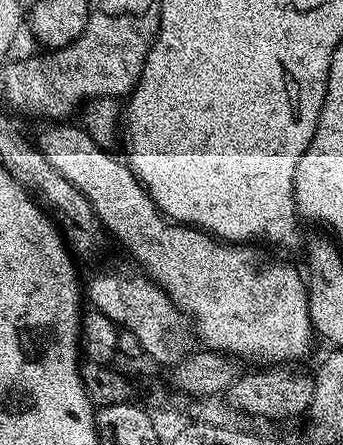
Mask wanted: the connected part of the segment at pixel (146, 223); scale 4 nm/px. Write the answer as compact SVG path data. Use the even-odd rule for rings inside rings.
M56 122L48 128L40 136L38 147L41 154L46 158L46 162L50 162L50 166L54 166L54 170L58 170L58 174L62 174L62 178L66 178L66 182L70 182L76 189L81 192L86 199L92 203L92 208L96 212L96 217L100 219L100 223L104 225L107 235L112 236L141 264L139 267L143 269L149 280L161 288L170 299L179 306L180 311L188 317L189 321L194 325L195 335L198 337L205 349L211 350L217 354L227 354L237 361L253 360L256 366L288 366L291 360L300 360L312 348L312 340L314 341L314 333L312 330L312 322L310 320L310 310L308 309L308 289L306 287L305 277L300 276L300 272L296 268L291 268L288 264L264 264L260 268L260 256L255 252L255 247L245 246L243 244L229 244L223 240L216 239L215 236L208 235L207 232L201 232L198 228L189 228L187 224L177 224L167 219L159 210L156 209L156 203L150 198L147 188L140 183L136 175L128 169L127 163L123 159L115 160L111 155L111 151L100 148L92 139L90 139L84 129L79 126L73 126L68 122Z

